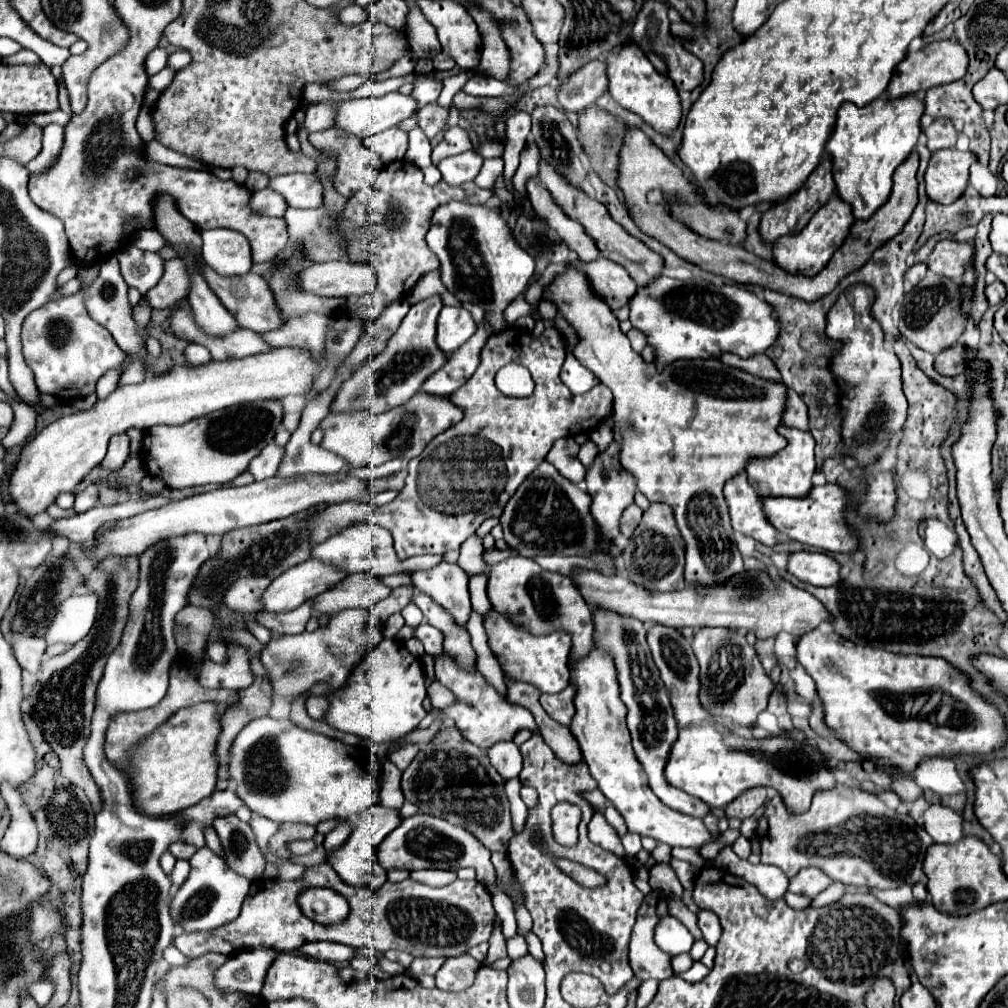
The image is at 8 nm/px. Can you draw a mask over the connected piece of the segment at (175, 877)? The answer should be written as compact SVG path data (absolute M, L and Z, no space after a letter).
M181 859L181 861L177 861L169 877L171 877L171 883L173 883L173 891L175 891L175 889L179 889L179 887L183 885L183 881L189 877L189 863L187 863L187 861L183 861L183 859Z

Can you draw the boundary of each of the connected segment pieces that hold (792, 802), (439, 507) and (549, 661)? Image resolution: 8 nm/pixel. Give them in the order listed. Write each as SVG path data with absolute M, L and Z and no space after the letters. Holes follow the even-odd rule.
M711 723L681 729L679 739L671 749L665 777L677 789L699 797L711 807L725 807L749 787L773 787L785 801L789 813L805 813L813 793L833 789L837 785L833 773L823 763L817 747L799 743L787 733L769 735L763 739L739 737L735 733L717 731Z
M553 327L545 329L539 337L527 331L519 333L519 329L491 335L483 349L479 369L451 395L451 401L465 411L465 419L437 435L419 457L409 461L409 475L399 495L383 507L357 501L329 505L309 521L311 541L321 543L347 525L373 521L393 533L399 559L419 553L443 555L445 551L459 549L485 519L501 515L505 503L545 459L555 439L591 431L613 415L613 395L609 387L595 387L587 395L573 395L563 385L559 379L563 361L565 345ZM507 363L529 367L535 381L535 391L529 397L507 397L495 387L495 373Z
M491 611L489 617L485 617L485 629L489 635L489 647L495 653L495 657L501 661L505 675L527 681L543 693L559 693L569 685L567 655L569 655L571 639L567 633L563 635L563 631L553 631L551 635L535 637L523 627L513 625L507 617L503 617L497 611Z

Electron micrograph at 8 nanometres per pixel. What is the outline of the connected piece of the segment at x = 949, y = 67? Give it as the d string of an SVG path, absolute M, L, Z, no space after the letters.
M937 41L917 53L909 53L895 69L891 83L887 87L887 99L899 99L903 95L921 95L923 91L961 79L967 73L967 53L959 43Z

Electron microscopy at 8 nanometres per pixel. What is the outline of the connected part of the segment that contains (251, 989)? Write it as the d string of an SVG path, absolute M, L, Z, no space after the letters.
M253 949L251 953L237 953L229 957L213 977L215 989L221 993L259 995L267 967L279 955L275 949Z

